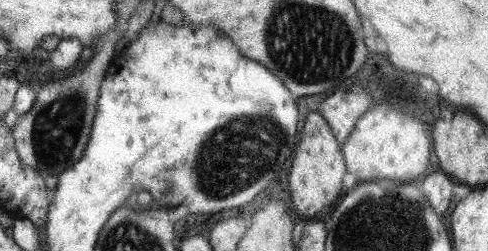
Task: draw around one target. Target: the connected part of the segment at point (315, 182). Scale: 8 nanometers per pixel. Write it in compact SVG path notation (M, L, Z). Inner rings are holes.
M310 112L302 124L302 136L299 136L298 147L294 151L294 159L290 172L288 172L288 188L292 198L291 210L302 218L312 218L314 214L320 214L326 206L340 194L340 180L344 176L344 160L340 154L340 148L336 144L336 136L325 120L318 112Z

